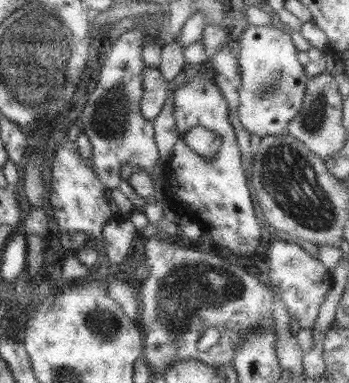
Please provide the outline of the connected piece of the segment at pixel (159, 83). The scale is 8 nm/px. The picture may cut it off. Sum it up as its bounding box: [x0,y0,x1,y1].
[139,66,176,121]

